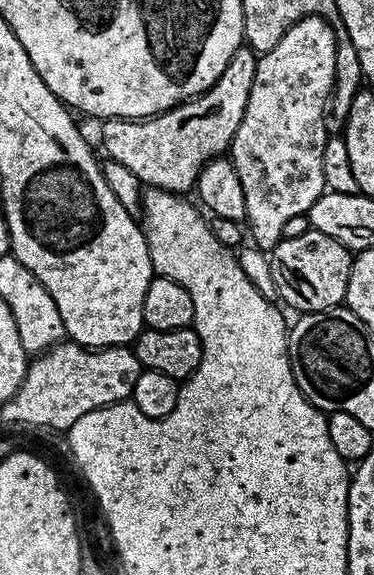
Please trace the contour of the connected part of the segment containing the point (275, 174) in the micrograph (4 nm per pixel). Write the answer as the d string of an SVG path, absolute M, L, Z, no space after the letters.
M307 16L292 24L290 30L278 38L278 46L274 50L263 53L257 59L256 69L254 70L254 86L250 90L250 98L246 102L246 114L238 126L238 134L234 134L232 147L230 149L230 159L234 170L238 170L238 179L242 181L242 190L246 194L246 224L250 229L250 236L254 239L255 247L261 250L270 250L282 238L282 229L290 218L307 214L310 206L318 202L320 195L326 191L324 187L324 175L322 174L322 150L324 143L328 141L329 133L324 128L324 117L330 108L332 99L332 89L336 87L336 35L334 30L321 18L321 16Z

